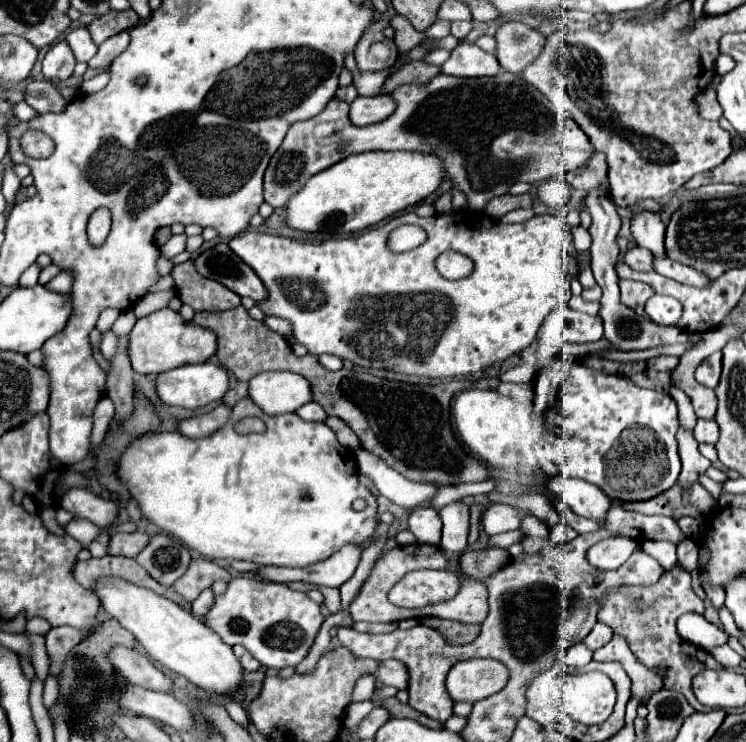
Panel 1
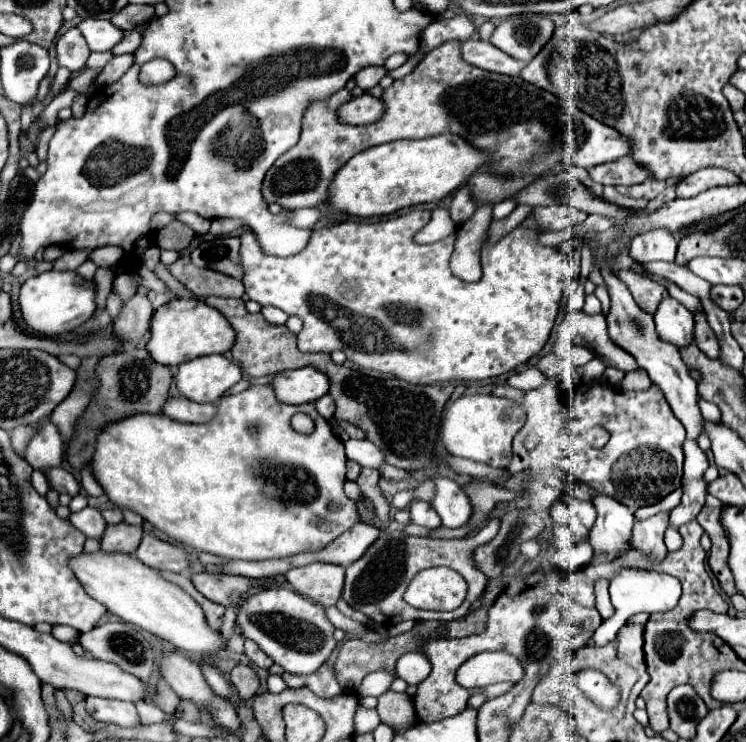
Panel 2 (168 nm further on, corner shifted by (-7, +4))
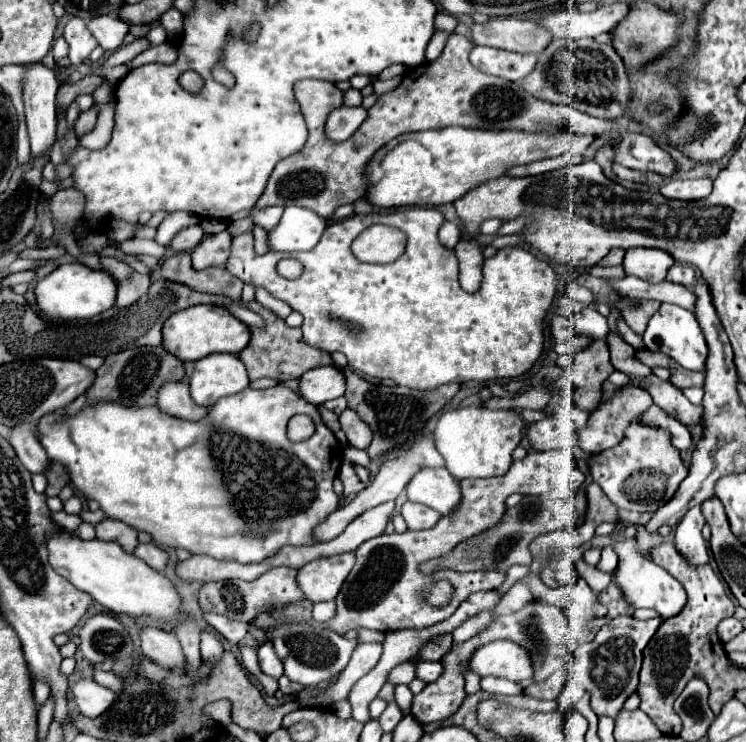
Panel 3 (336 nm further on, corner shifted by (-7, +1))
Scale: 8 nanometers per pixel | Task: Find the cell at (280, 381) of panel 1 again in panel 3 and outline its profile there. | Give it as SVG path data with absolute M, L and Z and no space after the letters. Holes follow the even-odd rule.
M322 366L304 372L298 380L298 394L308 400L308 404L320 406L326 400L344 394L344 374L334 366Z

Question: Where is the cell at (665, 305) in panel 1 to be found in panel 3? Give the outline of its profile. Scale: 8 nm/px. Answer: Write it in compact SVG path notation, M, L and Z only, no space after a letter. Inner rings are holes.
M662 304L660 310L650 318L648 328L644 332L644 344L652 352L664 352L672 356L686 370L704 370L704 360L708 356L708 346L704 334L698 326L696 316L690 310L684 310L676 304Z

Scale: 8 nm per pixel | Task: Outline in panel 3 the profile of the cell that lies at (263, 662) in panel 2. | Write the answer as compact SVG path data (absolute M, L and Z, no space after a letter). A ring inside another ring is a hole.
M270 642L258 646L258 662L260 662L260 668L264 674L268 676L274 676L274 678L280 678L284 672L282 672L282 662L280 658L276 656L274 648Z

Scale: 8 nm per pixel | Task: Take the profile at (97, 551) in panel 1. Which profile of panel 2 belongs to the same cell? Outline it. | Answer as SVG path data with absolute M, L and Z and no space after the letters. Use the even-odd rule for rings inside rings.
M84 507L82 511L78 513L72 513L70 517L70 523L80 529L86 537L94 537L94 539L100 539L104 529L106 529L106 521L102 519L100 511L94 509L94 507Z

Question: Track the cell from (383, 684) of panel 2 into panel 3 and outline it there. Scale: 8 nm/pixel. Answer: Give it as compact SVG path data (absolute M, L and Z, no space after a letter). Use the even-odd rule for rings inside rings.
M414 660L398 664L388 674L388 682L392 682L394 686L398 686L398 684L410 684L414 678L416 678L416 674L414 674Z

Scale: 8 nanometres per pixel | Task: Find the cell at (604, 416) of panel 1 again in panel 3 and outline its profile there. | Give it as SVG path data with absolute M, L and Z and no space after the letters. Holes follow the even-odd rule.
M636 416L624 430L624 438L618 446L588 456L590 476L618 508L656 512L674 496L680 482L688 476L688 468L670 440L672 434L668 430L644 424L640 416Z

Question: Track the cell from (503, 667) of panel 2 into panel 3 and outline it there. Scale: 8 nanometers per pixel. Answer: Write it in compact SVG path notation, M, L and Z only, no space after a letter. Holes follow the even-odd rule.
M494 640L478 648L470 660L470 670L480 678L496 676L512 682L532 678L532 664L526 650L508 640Z

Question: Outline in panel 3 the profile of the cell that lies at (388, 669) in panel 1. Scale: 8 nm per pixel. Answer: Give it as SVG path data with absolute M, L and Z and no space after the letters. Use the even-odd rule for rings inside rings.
M416 660L416 678L424 680L424 682L434 682L438 680L438 676L442 674L442 664L440 662L424 662L424 660Z

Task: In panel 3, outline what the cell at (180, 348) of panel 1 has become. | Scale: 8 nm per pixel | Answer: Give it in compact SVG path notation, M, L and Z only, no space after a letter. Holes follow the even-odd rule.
M192 306L180 312L174 312L162 328L162 346L166 352L172 352L182 362L194 362L198 358L228 352L238 354L250 340L250 330L244 322L234 318L228 310L220 306Z

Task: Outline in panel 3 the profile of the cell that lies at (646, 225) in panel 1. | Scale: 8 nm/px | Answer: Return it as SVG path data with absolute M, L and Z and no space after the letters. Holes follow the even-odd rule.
M628 248L622 264L626 274L634 274L656 284L664 280L666 270L674 264L674 258L658 248Z

